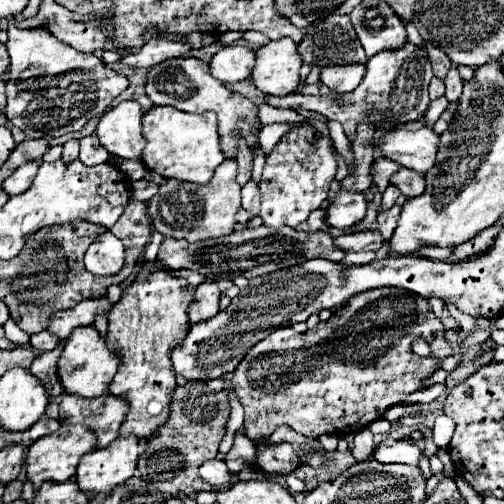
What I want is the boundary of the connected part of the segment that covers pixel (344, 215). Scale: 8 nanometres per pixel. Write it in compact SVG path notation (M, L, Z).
M338 191L332 201L326 203L326 225L350 231L366 215L366 195L362 191Z

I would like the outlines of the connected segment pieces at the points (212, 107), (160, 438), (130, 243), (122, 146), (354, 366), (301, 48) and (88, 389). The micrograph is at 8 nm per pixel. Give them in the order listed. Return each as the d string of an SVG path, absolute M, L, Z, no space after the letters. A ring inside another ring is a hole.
M168 59L158 63L148 73L146 83L146 95L154 105L172 105L186 113L204 113L214 111L218 115L218 135L220 135L220 147L226 159L236 159L238 151L238 139L246 139L246 145L254 149L258 145L258 133L262 129L262 123L258 119L258 105L254 105L250 99L232 93L224 87L222 81L214 79L210 75L210 69L200 59Z
M210 379L206 383L188 381L184 387L178 387L168 423L158 429L154 439L146 441L144 453L138 459L142 479L168 497L190 497L200 491L210 491L214 485L206 483L198 473L194 473L194 469L216 457L218 443L226 433L228 417L230 403L224 389L224 379Z
M130 201L126 205L126 211L122 213L118 223L110 231L126 247L126 265L124 265L122 273L118 275L118 279L122 279L122 283L124 283L128 279L128 275L132 273L132 269L136 267L136 263L140 261L144 247L150 243L152 229L150 229L150 221L146 217L146 205L142 201Z
M120 101L114 109L106 111L96 127L96 137L100 139L102 147L110 155L118 155L122 159L140 159L144 149L144 137L142 137L142 109L136 101Z
M382 287L354 295L354 299L348 299L328 321L320 321L304 335L292 327L274 331L246 353L230 381L246 409L244 427L252 441L270 437L280 425L288 425L306 437L320 437L324 433L346 435L368 427L384 415L388 407L402 403L410 393L418 391L422 379L430 377L438 369L438 361L448 355L452 355L452 349L444 339L444 325L432 315L428 301L408 291ZM416 337L428 341L432 357L418 357L410 351L410 343Z
M336 13L308 27L308 35L298 45L298 53L304 63L318 67L352 65L368 61L350 23L350 17Z
M76 327L64 341L62 355L58 359L58 379L66 393L80 397L100 397L106 393L114 373L118 369L118 357L106 347L106 341L94 327Z

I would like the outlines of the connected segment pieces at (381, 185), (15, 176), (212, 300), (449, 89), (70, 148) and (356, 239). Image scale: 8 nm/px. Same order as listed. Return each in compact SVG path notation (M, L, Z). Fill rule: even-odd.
M376 157L374 159L374 165L372 165L372 183L376 185L376 189L378 191L384 191L386 187L388 187L388 179L390 179L390 175L392 173L396 173L400 167L398 167L398 163L394 163L394 161L386 161L386 159L382 159L382 157Z
M40 159L28 161L28 163L20 165L20 167L2 183L2 189L4 189L8 195L20 195L20 193L24 193L24 191L32 185L38 167L40 167Z
M204 281L202 285L198 285L188 311L190 323L200 323L204 319L214 317L220 311L218 301L220 301L220 289L214 281Z
M456 67L450 69L450 73L448 73L446 79L444 79L444 85L446 85L446 93L444 93L444 97L446 97L450 103L456 103L458 97L460 97L460 93L462 93L462 85L464 85L464 81L460 79Z
M70 139L68 143L64 143L64 153L62 153L62 161L72 163L74 159L78 159L78 141Z
M356 231L336 237L336 245L342 251L378 251L384 239L378 231Z

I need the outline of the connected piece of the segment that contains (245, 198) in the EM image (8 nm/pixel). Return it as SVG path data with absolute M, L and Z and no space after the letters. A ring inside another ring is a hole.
M252 181L242 187L242 207L250 213L250 219L258 217L258 211L260 211L260 189Z

